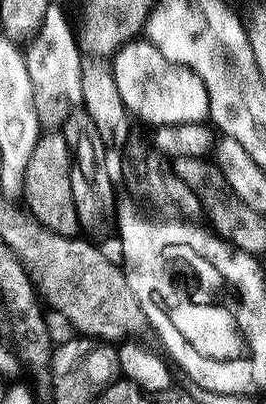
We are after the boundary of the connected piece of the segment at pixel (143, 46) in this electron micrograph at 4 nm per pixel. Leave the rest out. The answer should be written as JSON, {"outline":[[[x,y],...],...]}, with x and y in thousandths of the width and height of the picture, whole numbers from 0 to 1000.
{"outline":[[[496,97],[432,134],[425,183],[470,270],[526,280],[583,314],[741,309],[782,297],[786,235],[744,186],[662,151],[620,146],[620,136],[549,99]]]}

